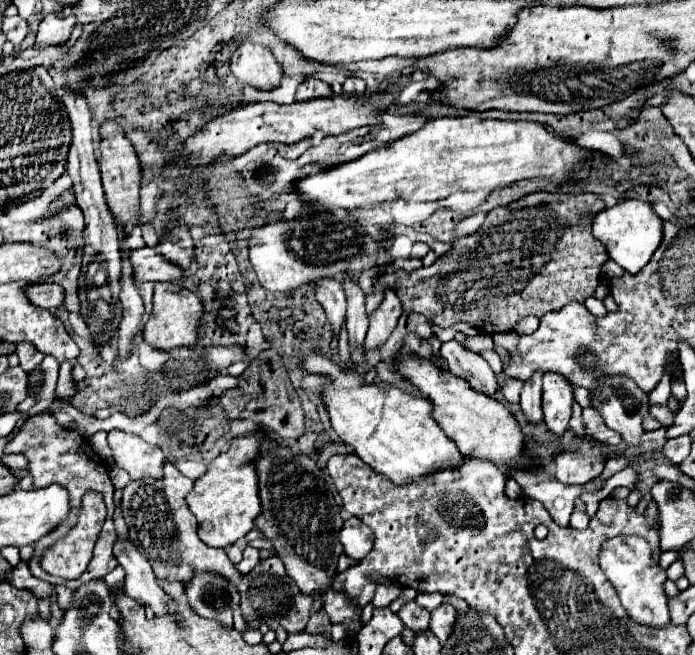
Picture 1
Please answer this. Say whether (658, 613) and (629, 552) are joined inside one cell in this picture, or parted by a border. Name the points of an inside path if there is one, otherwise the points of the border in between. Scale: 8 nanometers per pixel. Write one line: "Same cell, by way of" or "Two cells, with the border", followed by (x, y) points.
Same cell, by way of (658, 611), (633, 581), (633, 566)

